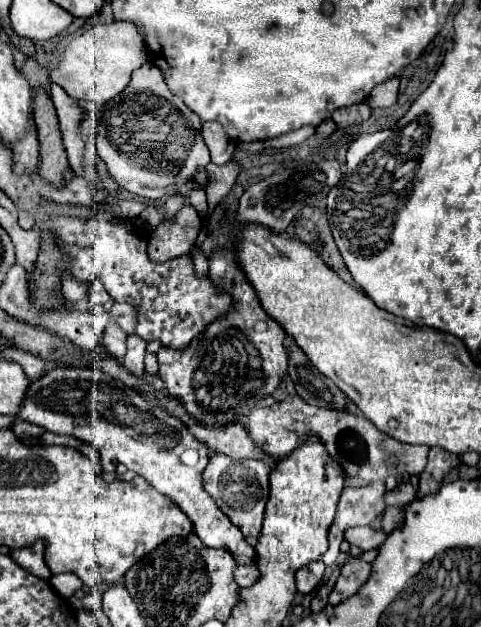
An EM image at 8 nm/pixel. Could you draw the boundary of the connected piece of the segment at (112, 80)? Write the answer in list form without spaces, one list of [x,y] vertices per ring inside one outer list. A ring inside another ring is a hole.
[[[133,22],[93,24],[81,36],[73,36],[69,44],[61,44],[55,56],[55,66],[49,68],[49,76],[69,96],[87,100],[93,104],[107,104],[119,96],[131,80],[131,72],[147,60],[145,44]]]

